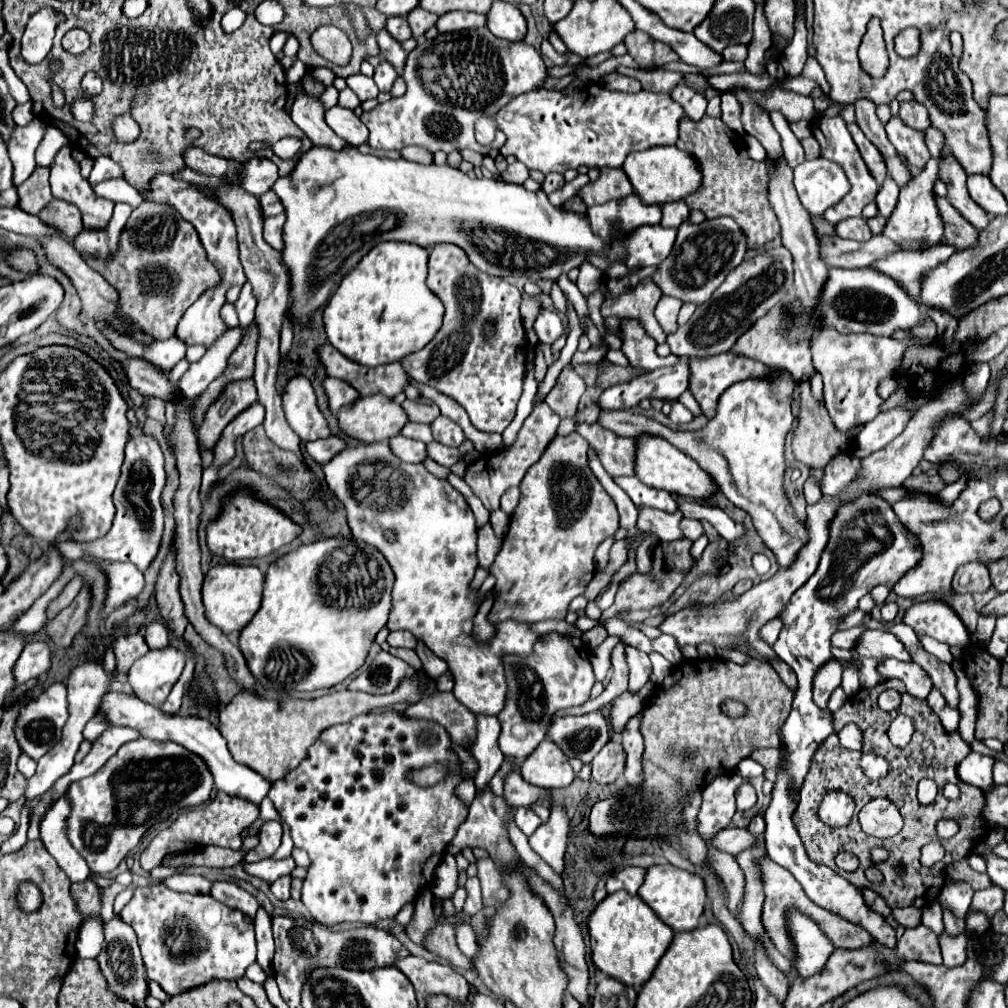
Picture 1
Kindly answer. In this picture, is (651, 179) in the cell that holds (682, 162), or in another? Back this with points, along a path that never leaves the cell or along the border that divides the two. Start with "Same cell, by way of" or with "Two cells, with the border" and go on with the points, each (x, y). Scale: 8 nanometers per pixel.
Same cell, by way of (669, 165)

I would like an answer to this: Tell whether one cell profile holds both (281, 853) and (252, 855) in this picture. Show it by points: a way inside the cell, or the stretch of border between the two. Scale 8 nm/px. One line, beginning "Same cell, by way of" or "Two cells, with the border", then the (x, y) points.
Two cells, with the border (271, 858), (271, 856), (280, 847), (283, 837), (283, 827), (281, 823), (279, 823), (279, 821), (277, 820)

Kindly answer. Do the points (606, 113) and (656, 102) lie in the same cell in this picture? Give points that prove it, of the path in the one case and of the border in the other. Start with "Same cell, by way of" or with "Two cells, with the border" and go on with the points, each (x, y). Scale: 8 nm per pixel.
Same cell, by way of (616, 116), (624, 107)

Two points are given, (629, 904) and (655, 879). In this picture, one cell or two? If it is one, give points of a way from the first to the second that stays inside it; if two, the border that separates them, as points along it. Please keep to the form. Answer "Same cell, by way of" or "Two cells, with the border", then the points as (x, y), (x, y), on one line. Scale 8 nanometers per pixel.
Two cells, with the border (637, 894), (675, 932)

